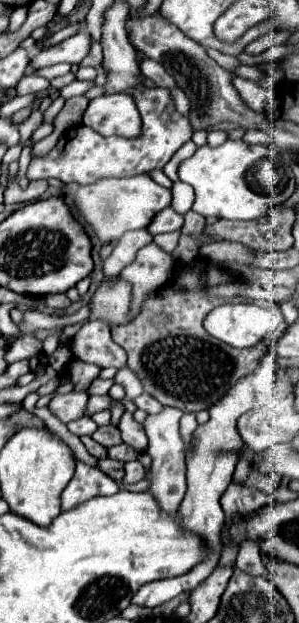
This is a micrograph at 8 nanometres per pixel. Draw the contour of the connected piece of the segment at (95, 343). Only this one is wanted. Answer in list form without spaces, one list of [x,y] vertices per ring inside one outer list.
[[[89,320],[87,326],[81,326],[69,342],[59,344],[57,350],[47,356],[49,366],[55,372],[67,370],[67,360],[71,354],[73,360],[89,362],[99,368],[123,368],[127,364],[127,354],[119,344],[111,340],[109,328],[111,326],[107,322]]]

